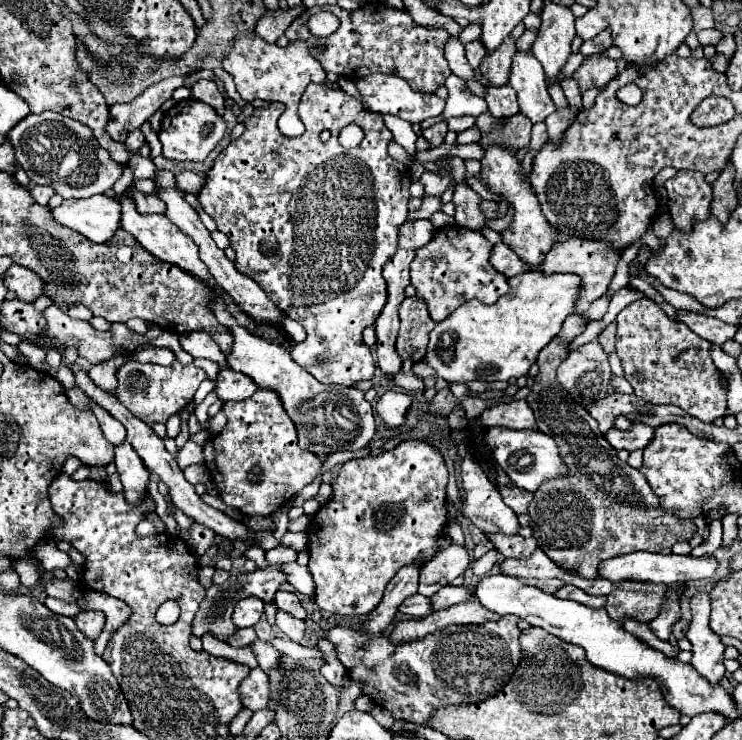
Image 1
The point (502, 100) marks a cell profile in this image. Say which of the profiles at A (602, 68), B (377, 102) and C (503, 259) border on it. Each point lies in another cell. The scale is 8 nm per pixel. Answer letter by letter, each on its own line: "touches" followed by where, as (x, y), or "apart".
A: apart
B: apart
C: apart

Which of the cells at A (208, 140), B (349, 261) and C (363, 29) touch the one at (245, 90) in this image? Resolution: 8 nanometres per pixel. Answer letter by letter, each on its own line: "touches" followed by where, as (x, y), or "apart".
A: apart
B: touches (296, 113)
C: touches (311, 53)

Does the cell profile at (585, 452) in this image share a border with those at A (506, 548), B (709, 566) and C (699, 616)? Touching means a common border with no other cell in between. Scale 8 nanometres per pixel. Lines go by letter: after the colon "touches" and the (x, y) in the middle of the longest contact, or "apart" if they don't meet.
A: touches (535, 540)
B: touches (630, 552)
C: apart

